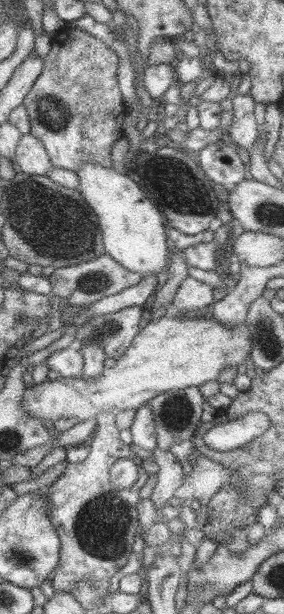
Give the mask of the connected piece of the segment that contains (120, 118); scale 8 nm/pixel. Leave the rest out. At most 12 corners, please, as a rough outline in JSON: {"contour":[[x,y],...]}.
{"contour":[[52,36],[24,98],[54,167],[111,167],[128,118],[119,56]]}

